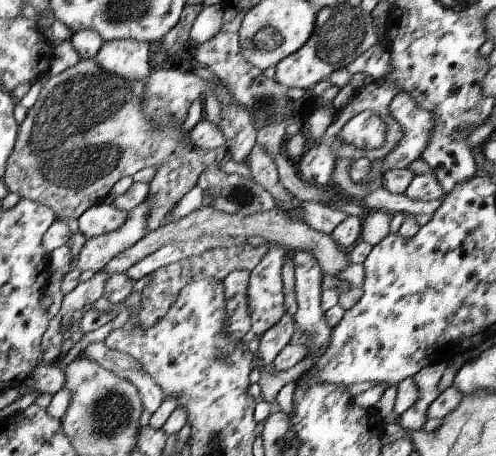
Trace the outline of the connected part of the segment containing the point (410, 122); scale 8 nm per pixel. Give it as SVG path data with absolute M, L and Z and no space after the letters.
M401 91L391 99L389 113L399 123L403 139L381 161L371 161L371 171L379 175L395 169L407 169L411 161L419 159L425 145L429 143L433 127L431 113L417 107L417 103L413 103L413 99Z

